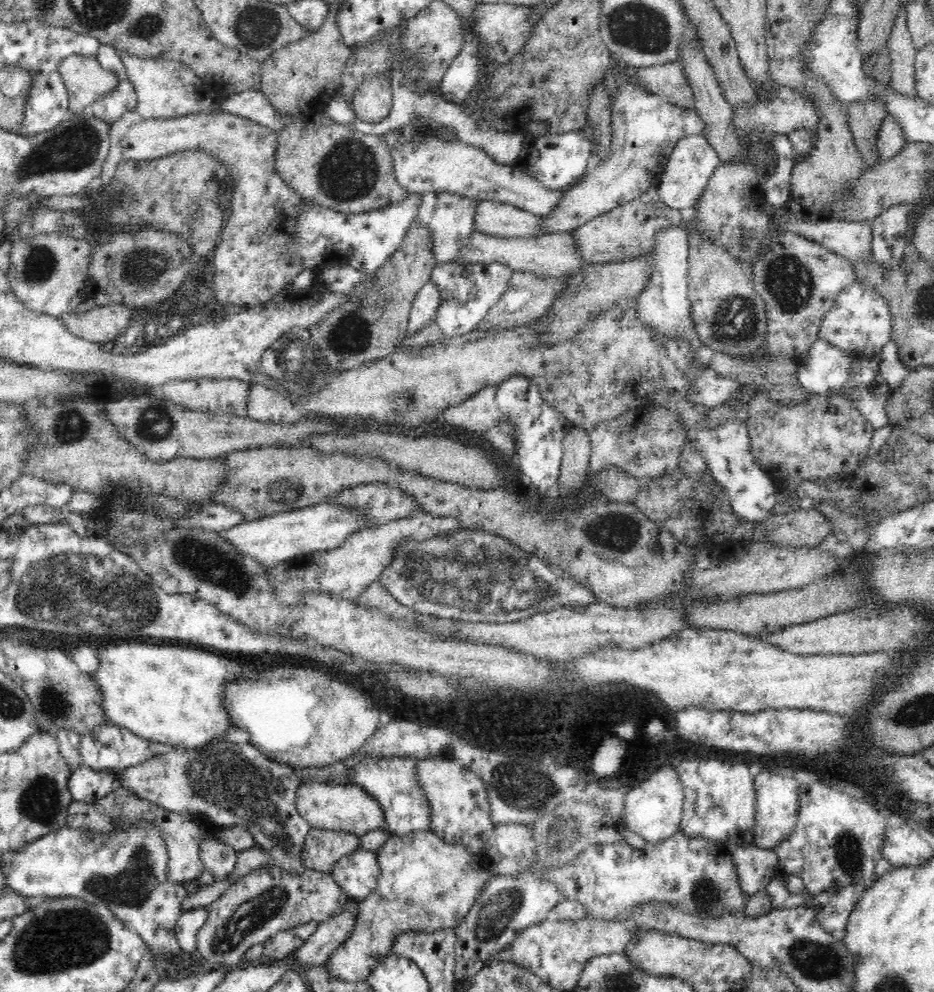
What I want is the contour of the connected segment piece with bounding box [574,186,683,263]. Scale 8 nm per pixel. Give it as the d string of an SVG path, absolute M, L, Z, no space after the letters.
M656 186L649 188L643 195L605 212L574 230L576 247L586 263L614 263L652 253L656 232L660 228L671 228L683 224L683 214L666 206L660 200Z

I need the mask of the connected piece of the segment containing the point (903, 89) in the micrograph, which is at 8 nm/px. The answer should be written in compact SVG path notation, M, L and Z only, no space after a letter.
M902 6L887 42L892 59L891 86L894 92L908 97L917 97L914 78L916 47L912 43L906 22L906 9Z

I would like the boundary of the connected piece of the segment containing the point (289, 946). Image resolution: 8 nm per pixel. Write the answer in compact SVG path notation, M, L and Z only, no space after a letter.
M312 922L292 929L277 932L263 943L264 954L268 962L283 961L294 949L304 944L310 935L316 932L319 924Z

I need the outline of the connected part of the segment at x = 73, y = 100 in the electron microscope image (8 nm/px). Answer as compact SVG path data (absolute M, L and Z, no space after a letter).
M68 56L60 62L59 73L68 90L69 116L81 113L117 85L117 74L104 70L96 56Z

